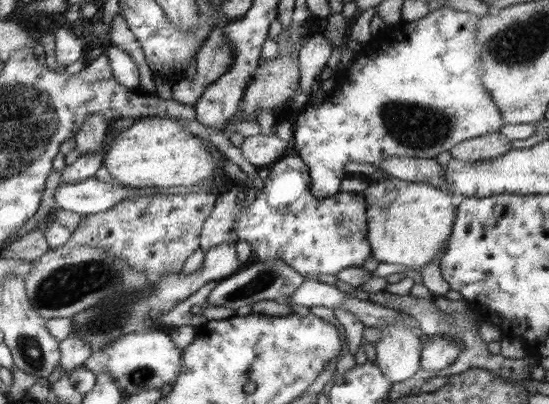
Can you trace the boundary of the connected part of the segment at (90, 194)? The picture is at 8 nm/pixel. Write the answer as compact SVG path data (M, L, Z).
M95 176L78 182L61 182L55 192L56 205L63 210L79 216L105 213L120 201L131 199L133 196L153 196L157 191L141 195L135 190L114 186L98 180Z

